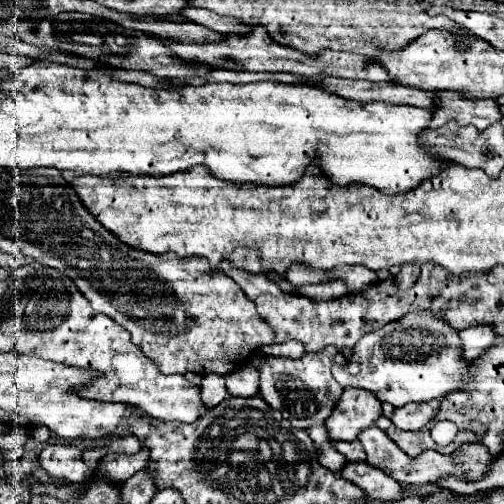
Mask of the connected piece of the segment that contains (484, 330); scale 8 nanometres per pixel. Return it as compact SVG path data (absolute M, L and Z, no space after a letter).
M475 325L461 331L461 343L463 343L463 357L467 361L473 361L481 357L491 345L495 345L497 333L493 325Z

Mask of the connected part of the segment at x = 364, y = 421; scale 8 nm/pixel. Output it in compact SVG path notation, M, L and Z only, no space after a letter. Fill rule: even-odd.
M345 387L341 403L337 403L337 411L325 421L325 427L331 441L355 441L359 433L373 427L379 417L383 417L383 407L371 391Z

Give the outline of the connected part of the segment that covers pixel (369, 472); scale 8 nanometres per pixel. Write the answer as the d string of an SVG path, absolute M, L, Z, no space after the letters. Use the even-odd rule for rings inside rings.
M347 461L345 469L341 471L343 479L349 479L357 487L365 491L367 499L373 501L399 501L407 495L403 485L377 467L369 467L365 461Z

